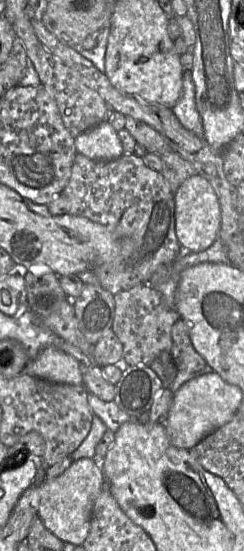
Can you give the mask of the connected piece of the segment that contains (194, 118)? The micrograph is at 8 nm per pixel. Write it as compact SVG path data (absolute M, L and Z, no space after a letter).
M191 70L184 72L182 94L172 109L177 119L187 130L204 138L202 120L195 102L195 85Z

